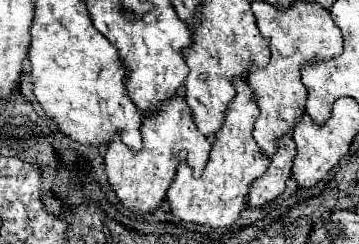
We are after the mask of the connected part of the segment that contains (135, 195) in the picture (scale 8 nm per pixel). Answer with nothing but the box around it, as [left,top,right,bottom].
[104,95,212,213]

